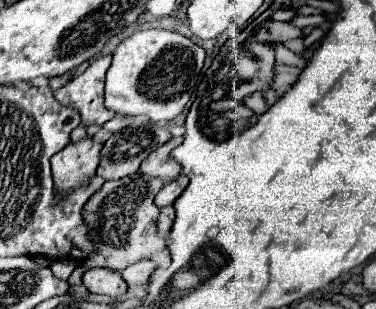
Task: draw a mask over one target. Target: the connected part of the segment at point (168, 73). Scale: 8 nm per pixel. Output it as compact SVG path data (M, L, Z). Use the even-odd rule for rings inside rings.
M135 32L113 52L113 64L107 72L105 84L105 106L123 116L147 116L155 124L173 120L189 102L203 62L205 50L179 32ZM137 94L147 100L137 100Z

